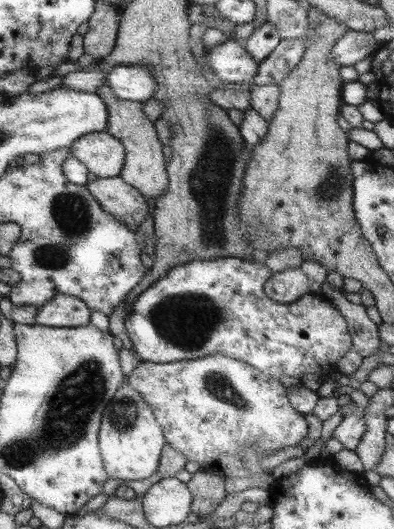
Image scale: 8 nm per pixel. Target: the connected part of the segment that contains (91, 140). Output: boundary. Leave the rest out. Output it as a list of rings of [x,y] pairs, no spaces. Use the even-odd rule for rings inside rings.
[[[97,132],[78,138],[71,155],[82,161],[97,178],[119,177],[125,160],[125,147],[110,133]]]

